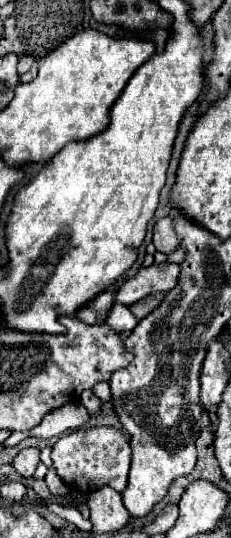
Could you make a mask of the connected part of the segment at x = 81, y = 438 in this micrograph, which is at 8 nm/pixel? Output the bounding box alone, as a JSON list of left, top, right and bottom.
[51,427,131,491]

